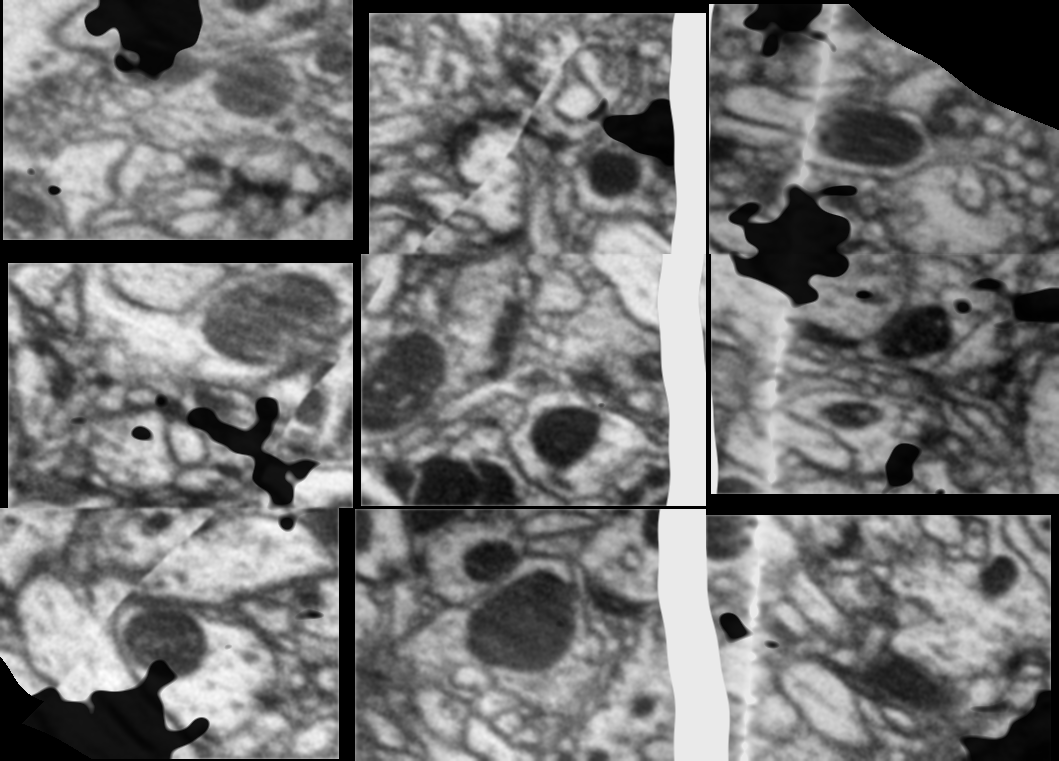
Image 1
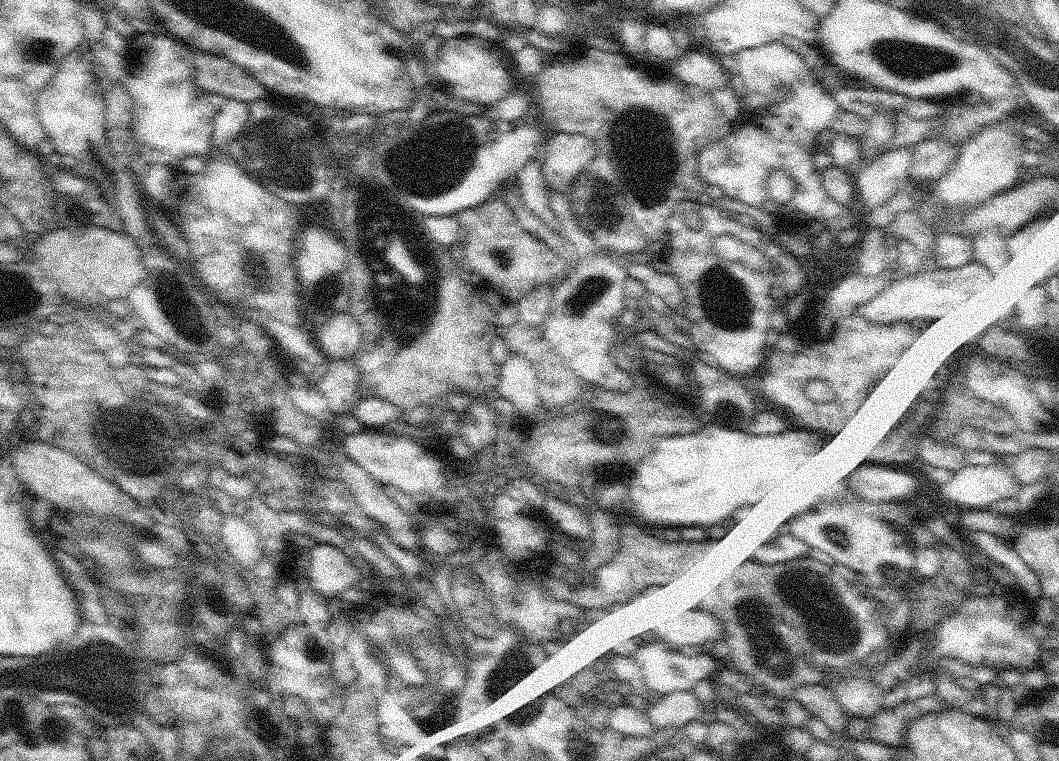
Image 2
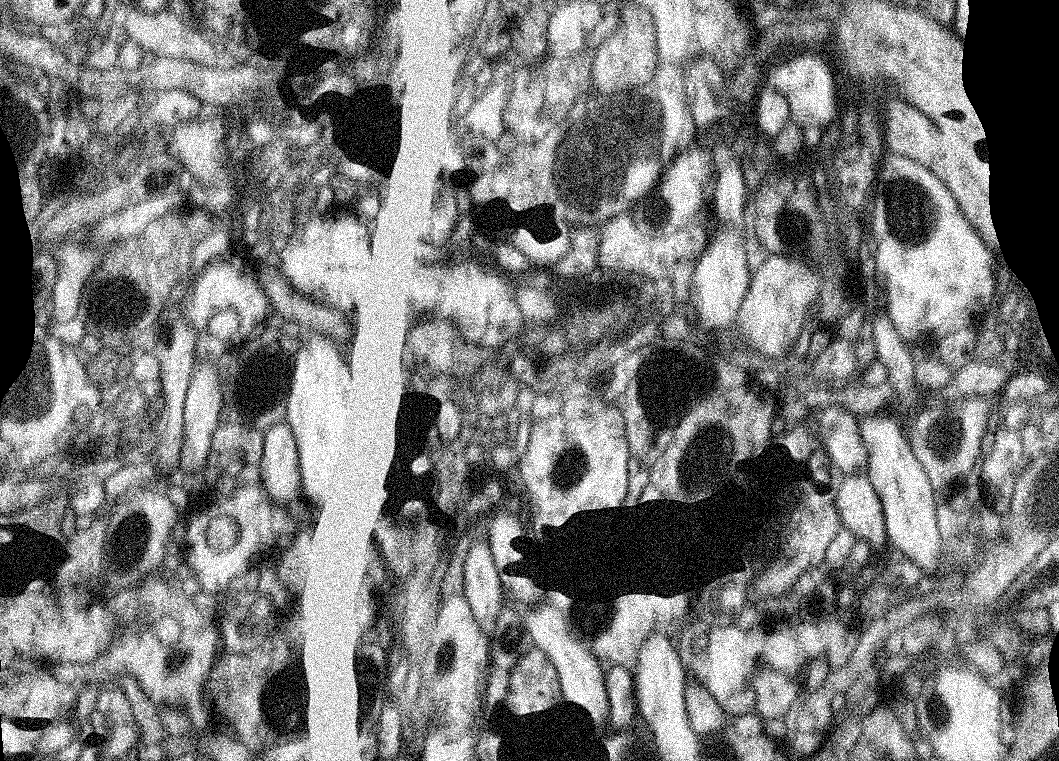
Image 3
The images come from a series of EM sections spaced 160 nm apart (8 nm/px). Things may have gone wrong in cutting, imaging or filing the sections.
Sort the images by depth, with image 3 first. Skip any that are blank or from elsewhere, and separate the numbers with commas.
3, 1, 2

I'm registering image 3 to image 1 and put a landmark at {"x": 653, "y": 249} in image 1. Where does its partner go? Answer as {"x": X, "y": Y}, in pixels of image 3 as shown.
{"x": 316, "y": 441}

